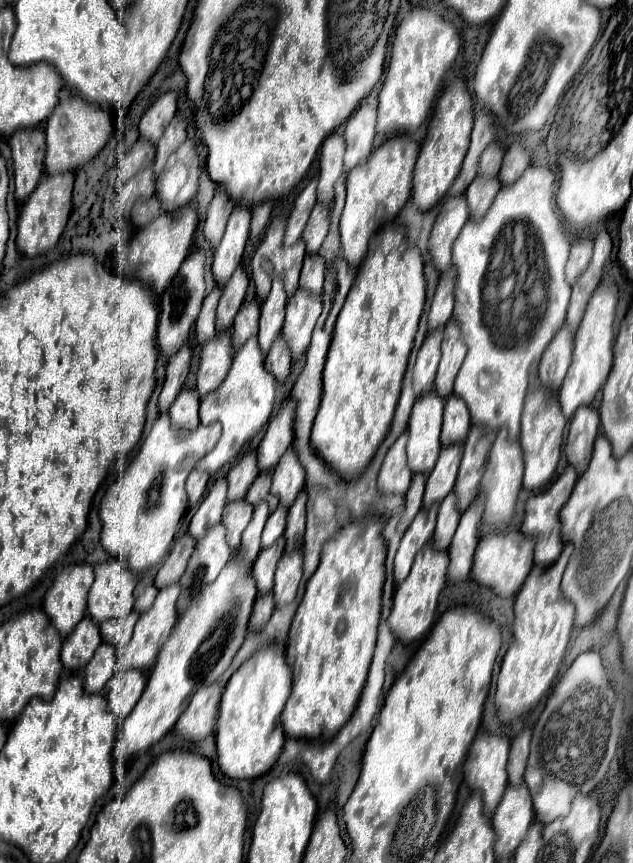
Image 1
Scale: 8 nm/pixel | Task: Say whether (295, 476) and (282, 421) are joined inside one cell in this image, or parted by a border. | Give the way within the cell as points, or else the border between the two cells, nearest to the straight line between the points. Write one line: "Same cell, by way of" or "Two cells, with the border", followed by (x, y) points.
Two cells, with the border (272, 471), (277, 467), (278, 461), (281, 461), (283, 454), (285, 454), (285, 452), (290, 447), (292, 447)

